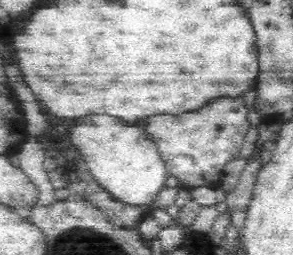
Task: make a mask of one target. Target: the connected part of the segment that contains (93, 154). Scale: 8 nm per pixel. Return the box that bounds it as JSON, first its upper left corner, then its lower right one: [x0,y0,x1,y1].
[70,115,167,204]

